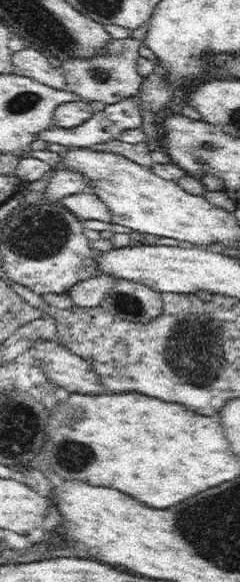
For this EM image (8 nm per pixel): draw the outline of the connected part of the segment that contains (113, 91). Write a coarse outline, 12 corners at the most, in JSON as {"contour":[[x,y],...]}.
{"contour":[[131,37],[101,53],[66,57],[67,89],[107,105],[139,96],[143,77]]}

